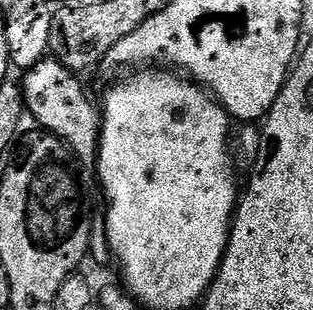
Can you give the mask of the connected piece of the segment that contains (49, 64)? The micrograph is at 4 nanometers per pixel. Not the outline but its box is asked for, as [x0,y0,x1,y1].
[23,56,102,167]

